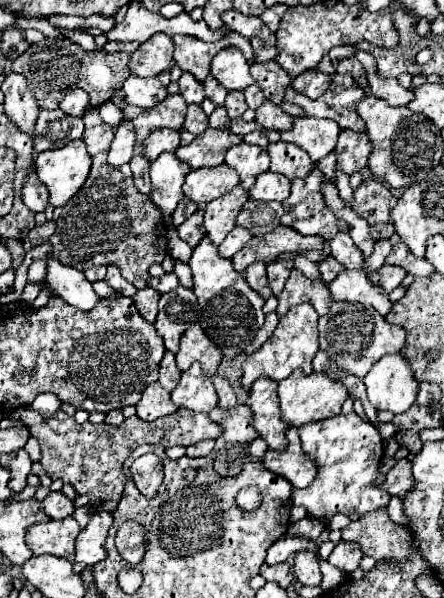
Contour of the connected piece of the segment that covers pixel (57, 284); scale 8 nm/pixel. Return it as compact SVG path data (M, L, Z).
M56 257L46 259L46 279L44 285L52 289L54 295L62 297L68 305L78 309L92 309L94 303L100 299L90 281L84 277L82 271L62 265Z

